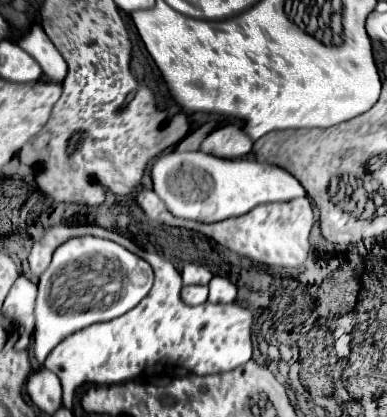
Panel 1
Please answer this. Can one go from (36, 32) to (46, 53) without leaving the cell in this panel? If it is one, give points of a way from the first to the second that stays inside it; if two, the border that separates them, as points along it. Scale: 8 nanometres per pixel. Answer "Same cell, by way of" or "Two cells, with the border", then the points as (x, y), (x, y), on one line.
Same cell, by way of (49, 52)

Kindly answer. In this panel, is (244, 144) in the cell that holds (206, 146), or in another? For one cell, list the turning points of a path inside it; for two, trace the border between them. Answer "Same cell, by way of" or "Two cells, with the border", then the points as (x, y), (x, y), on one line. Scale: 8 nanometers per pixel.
Same cell, by way of (225, 151)

